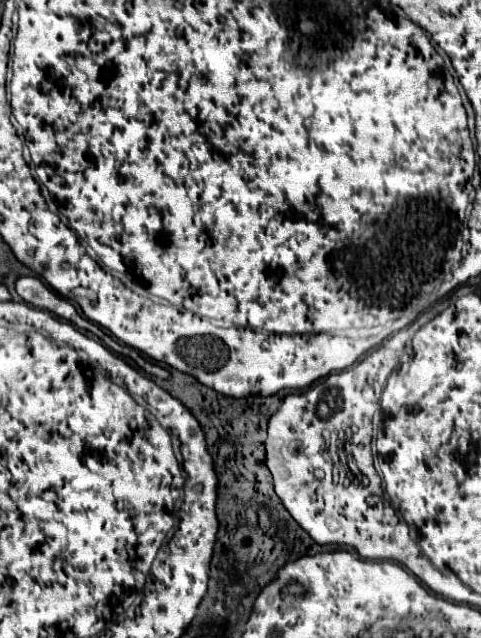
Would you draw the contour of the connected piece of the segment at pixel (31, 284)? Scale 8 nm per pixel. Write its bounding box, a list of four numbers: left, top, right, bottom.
[16,276,54,312]

